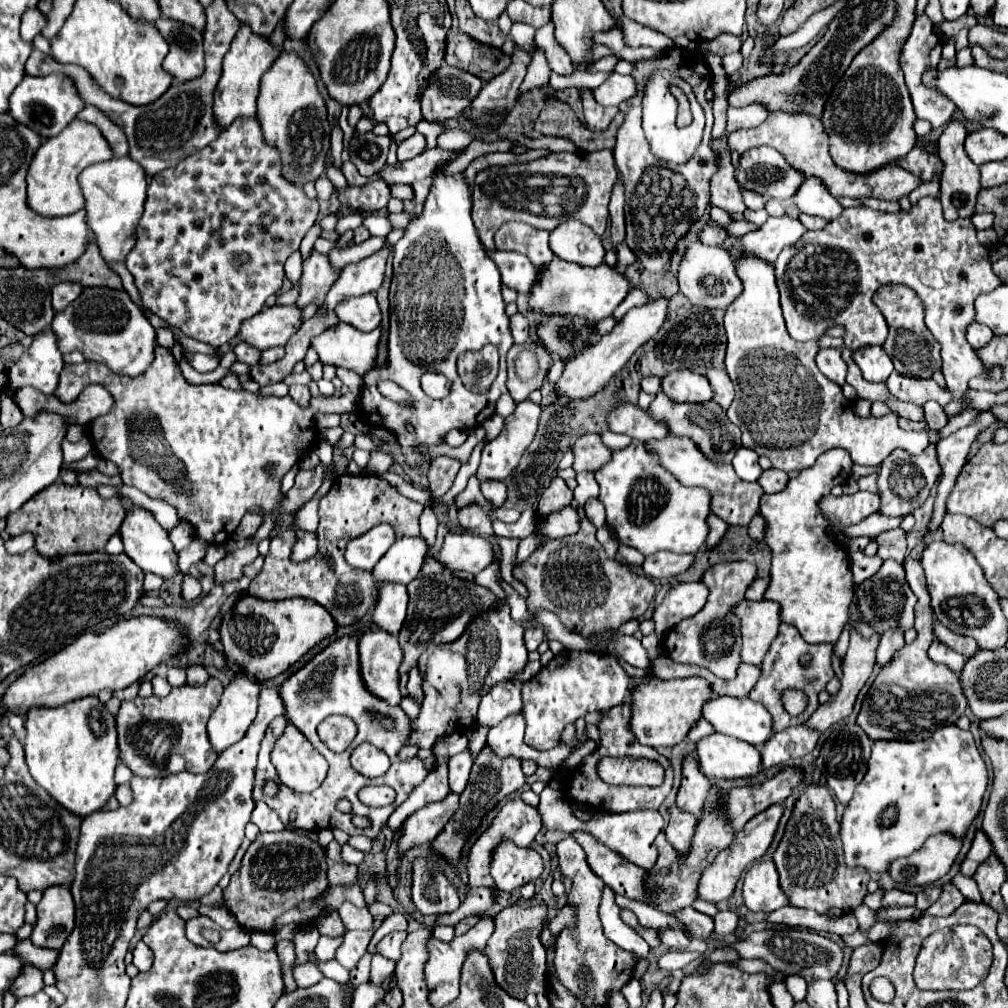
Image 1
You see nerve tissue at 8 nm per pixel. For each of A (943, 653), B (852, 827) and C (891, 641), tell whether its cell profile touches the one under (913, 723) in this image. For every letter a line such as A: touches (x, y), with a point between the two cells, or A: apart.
A: touches (939, 662)
B: touches (915, 740)
C: touches (893, 656)

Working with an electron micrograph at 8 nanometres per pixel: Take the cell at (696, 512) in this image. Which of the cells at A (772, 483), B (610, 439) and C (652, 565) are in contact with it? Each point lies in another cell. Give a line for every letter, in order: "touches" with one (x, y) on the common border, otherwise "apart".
A: apart
B: touches (610, 448)
C: touches (670, 552)

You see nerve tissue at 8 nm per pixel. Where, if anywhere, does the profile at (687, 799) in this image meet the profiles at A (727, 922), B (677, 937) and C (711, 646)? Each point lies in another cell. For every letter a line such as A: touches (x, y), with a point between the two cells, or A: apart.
A: apart
B: apart
C: apart

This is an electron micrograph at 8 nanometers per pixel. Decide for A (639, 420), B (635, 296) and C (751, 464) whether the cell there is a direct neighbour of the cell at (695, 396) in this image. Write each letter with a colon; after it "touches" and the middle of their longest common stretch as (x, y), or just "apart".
A: apart
B: apart
C: apart

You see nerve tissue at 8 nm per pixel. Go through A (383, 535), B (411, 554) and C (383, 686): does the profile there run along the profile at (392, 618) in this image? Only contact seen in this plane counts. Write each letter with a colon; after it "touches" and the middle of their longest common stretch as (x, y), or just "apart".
A: apart
B: touches (391, 583)
C: touches (385, 630)

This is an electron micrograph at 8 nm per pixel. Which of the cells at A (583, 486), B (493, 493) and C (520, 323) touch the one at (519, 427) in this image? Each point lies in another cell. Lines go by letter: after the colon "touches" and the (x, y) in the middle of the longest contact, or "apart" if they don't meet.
A: apart
B: touches (492, 480)
C: apart

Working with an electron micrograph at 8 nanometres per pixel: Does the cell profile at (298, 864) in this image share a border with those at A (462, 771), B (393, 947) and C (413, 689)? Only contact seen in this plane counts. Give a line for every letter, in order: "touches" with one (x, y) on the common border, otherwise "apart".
A: apart
B: apart
C: apart

